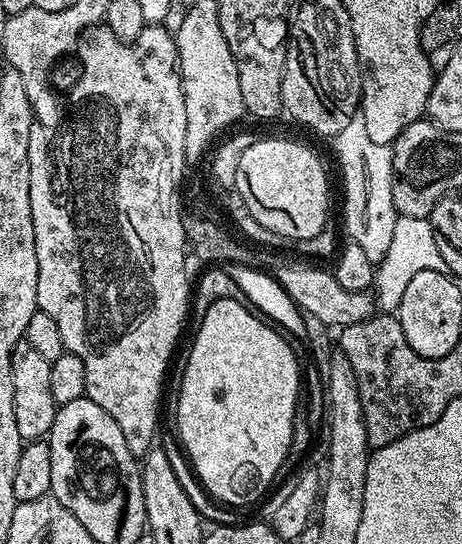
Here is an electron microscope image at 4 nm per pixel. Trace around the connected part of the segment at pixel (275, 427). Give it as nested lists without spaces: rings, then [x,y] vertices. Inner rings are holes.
[[[231,296],[227,300],[215,300],[215,304],[211,304],[211,308],[207,308],[207,316],[203,316],[196,327],[198,330],[197,335],[193,338],[193,347],[187,350],[187,368],[183,372],[183,388],[176,391],[175,398],[177,398],[178,430],[176,433],[179,435],[180,445],[187,455],[193,473],[196,474],[202,487],[218,503],[240,508],[239,506],[245,506],[248,502],[255,501],[272,484],[273,477],[280,472],[281,465],[285,462],[285,457],[294,449],[291,444],[291,436],[293,435],[293,417],[296,416],[299,405],[297,393],[301,390],[301,370],[297,367],[297,358],[293,355],[292,348],[285,343],[286,335],[274,329],[264,317],[254,313],[244,301],[236,302],[236,299]]]

